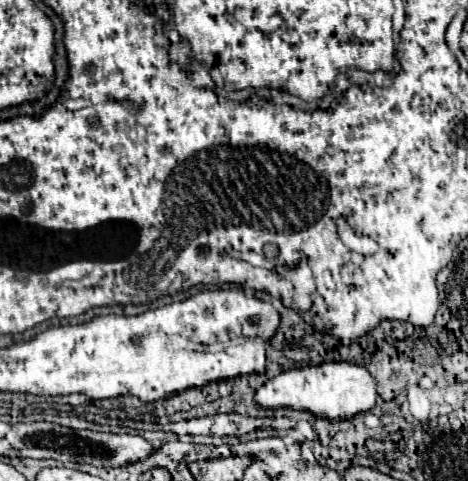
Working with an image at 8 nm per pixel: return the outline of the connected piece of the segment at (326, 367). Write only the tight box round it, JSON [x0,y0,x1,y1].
[254,362,376,420]

